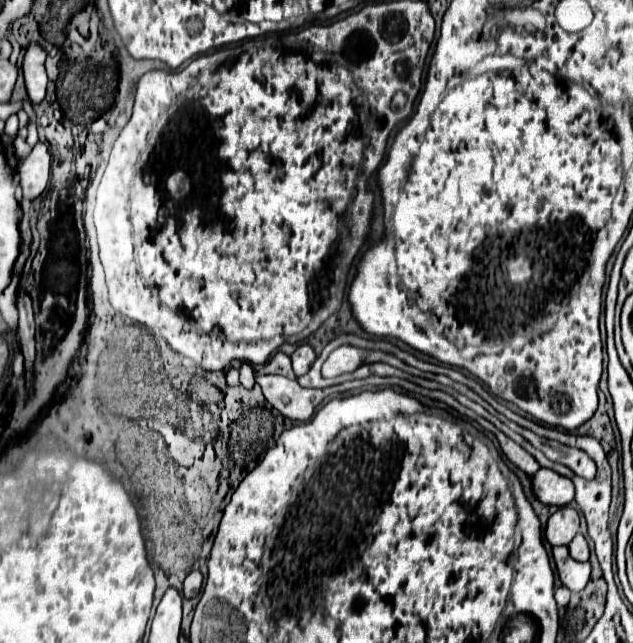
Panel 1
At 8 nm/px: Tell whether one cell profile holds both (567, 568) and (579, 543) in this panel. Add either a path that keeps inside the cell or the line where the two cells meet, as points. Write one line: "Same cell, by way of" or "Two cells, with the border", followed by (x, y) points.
Two cells, with the border (568, 546), (570, 555), (576, 561), (589, 562)

